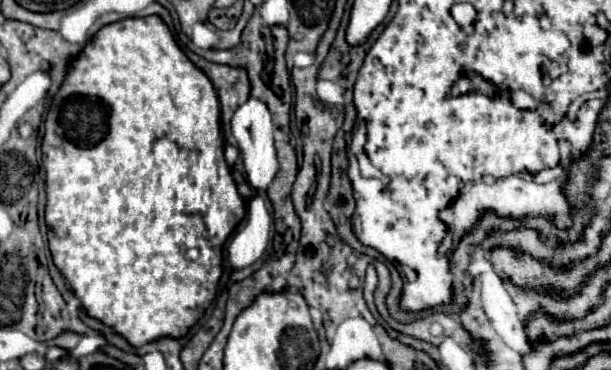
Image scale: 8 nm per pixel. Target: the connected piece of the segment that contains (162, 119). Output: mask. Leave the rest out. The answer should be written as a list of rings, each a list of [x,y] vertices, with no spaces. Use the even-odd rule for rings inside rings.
[[[160,16],[146,18],[126,18],[110,24],[112,30],[98,30],[84,50],[70,60],[68,72],[60,90],[56,92],[52,106],[44,120],[44,140],[42,140],[42,164],[46,168],[46,224],[48,224],[48,240],[54,264],[68,280],[74,294],[80,298],[82,308],[112,326],[118,334],[122,334],[132,346],[142,346],[146,342],[158,340],[160,336],[180,338],[184,336],[196,320],[200,320],[206,308],[214,300],[216,284],[222,274],[222,250],[226,238],[234,232],[234,228],[242,222],[244,200],[238,194],[236,182],[230,174],[230,168],[224,158],[224,142],[220,138],[220,106],[214,94],[214,86],[208,76],[196,68],[186,54],[176,44],[170,28]],[[190,248],[198,250],[196,260],[188,260],[186,252]]]

